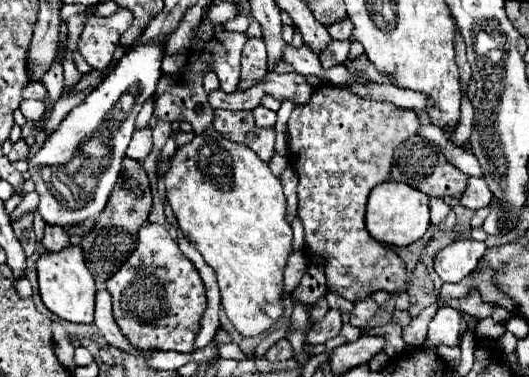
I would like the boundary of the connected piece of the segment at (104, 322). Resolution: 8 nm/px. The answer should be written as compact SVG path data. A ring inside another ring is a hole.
M100 290L96 294L96 316L94 316L94 326L100 330L100 334L106 338L106 342L110 342L116 348L122 348L130 354L144 354L144 350L136 350L128 344L128 340L124 338L124 334L120 332L120 328L116 326L114 318L112 318L112 296L108 290Z

